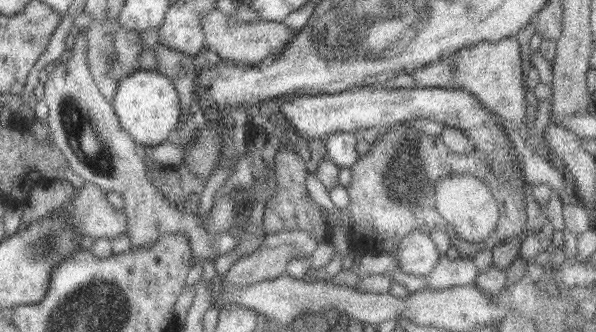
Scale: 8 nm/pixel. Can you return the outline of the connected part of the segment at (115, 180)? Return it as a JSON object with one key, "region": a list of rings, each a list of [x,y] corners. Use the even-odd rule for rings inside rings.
{"region":[[[79,28],[71,50],[48,70],[43,83],[43,100],[48,108],[44,122],[49,126],[51,142],[68,167],[104,193],[114,191],[122,198],[124,206],[120,210],[126,216],[124,233],[129,237],[130,248],[144,248],[162,234],[182,232],[187,237],[192,257],[214,261],[213,245],[197,214],[194,210],[179,210],[148,180],[138,146],[119,127],[110,102],[92,81],[84,58],[84,28]]]}

